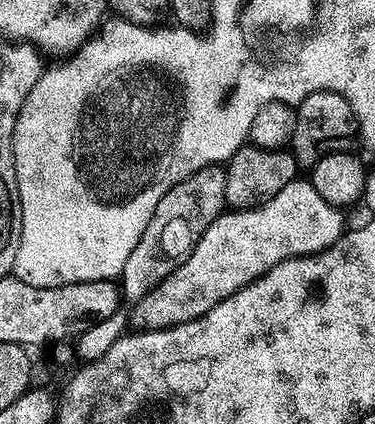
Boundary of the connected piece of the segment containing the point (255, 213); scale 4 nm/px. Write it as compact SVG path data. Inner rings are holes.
M295 177L291 183L284 185L284 189L280 189L280 193L272 197L272 201L263 203L261 207L227 210L216 221L212 221L212 225L208 225L190 256L180 266L135 302L138 304L135 305L130 319L138 331L163 331L192 321L208 313L208 309L220 305L220 301L232 297L232 293L236 293L244 285L268 273L268 269L272 269L280 261L294 259L298 255L316 255L332 246L344 233L342 215L339 208L324 201L324 197L320 197L313 185L302 177Z

